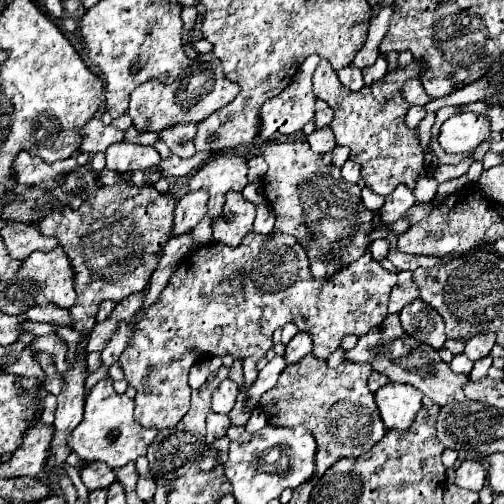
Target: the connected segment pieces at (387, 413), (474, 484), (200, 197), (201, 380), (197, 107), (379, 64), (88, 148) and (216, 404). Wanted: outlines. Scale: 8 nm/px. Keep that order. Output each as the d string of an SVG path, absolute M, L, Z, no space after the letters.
M387 384L375 392L375 404L389 430L407 430L421 410L421 392L409 384Z
M473 460L461 462L461 466L455 470L455 484L459 488L479 492L485 486L485 468L481 466L481 462Z
M197 190L185 194L177 208L175 208L175 224L173 224L173 236L189 232L193 226L197 226L205 214L207 214L207 200L209 194L207 190Z
M220 357L207 358L203 362L194 364L188 375L188 382L191 389L200 388L207 380L208 376L222 366Z
M203 54L173 84L163 86L155 80L135 88L129 102L129 116L133 118L133 126L137 128L137 132L161 132L177 124L199 124L225 104L233 102L237 94L239 88L237 84L225 80L225 74L221 72L221 62L211 54Z
M379 56L379 58L377 58L377 62L375 62L373 66L363 68L363 80L365 80L365 86L375 84L375 82L377 82L377 80L381 80L387 72L389 72L389 68L387 68L387 60L385 60L383 56Z
M99 118L89 120L83 128L81 128L81 148L79 152L87 152L87 154L97 154L97 152L105 152L111 144L117 144L123 140L121 130L117 130L115 126L103 126L103 122Z
M229 378L223 380L219 384L219 388L213 392L213 406L211 406L211 410L217 412L217 414L229 414L229 410L237 402L237 392L239 392L239 388L237 388L237 384L233 380L229 380Z

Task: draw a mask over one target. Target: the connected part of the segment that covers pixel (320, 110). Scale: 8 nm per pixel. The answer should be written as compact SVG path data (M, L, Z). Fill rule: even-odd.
M317 100L317 110L315 110L315 126L317 126L317 128L325 128L325 126L329 126L329 124L331 124L331 120L333 120L333 110L331 110L325 102Z

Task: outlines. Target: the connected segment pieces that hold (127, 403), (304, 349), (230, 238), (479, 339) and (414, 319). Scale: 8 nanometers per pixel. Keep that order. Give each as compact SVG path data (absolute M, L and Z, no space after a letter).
M99 380L89 394L85 396L85 416L83 422L71 432L69 448L77 452L81 462L105 462L113 470L135 462L139 456L147 454L149 444L157 432L153 428L141 428L141 424L133 418L133 400L125 394L117 394L113 390L111 380Z
M297 334L285 348L285 362L287 364L297 364L301 360L301 356L307 356L311 354L311 336L305 336L305 334Z
M229 192L223 214L213 224L213 240L237 246L245 238L245 234L251 232L255 220L255 206L247 202L239 192Z
M487 332L487 334L477 334L473 336L471 340L467 340L467 346L465 346L465 354L471 358L471 360L479 360L479 358L485 358L489 356L491 348L495 346L495 334L493 332Z
M415 300L413 304L405 306L399 314L401 324L405 332L409 332L413 338L417 338L423 344L433 346L435 350L443 348L447 336L445 336L445 324L443 318L423 300Z

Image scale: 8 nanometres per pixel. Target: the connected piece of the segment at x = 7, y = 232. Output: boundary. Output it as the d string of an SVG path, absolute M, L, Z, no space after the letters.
M7 222L5 228L1 230L1 238L7 246L7 252L11 258L15 260L25 260L29 254L37 252L37 250L53 250L57 246L57 240L49 238L49 236L41 236L41 232L37 232L37 226L33 224L19 224L19 222Z

